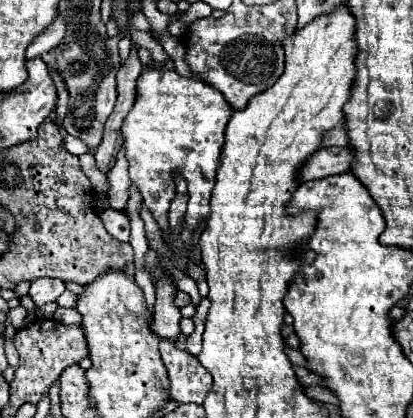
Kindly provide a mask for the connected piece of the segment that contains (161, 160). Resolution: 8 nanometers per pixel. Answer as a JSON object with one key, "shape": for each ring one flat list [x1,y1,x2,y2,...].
{"shape":[[150,70,140,74,138,86,136,86,136,104,126,116,122,124,122,136,124,136,124,146,126,146,126,158,130,162,130,180,138,186,138,190,144,196,144,204,148,210,154,214,160,230,164,236,168,236,170,226,168,226,168,208,170,202,174,200,174,172,180,172,180,176,188,182,188,210,186,210,186,220,182,228,182,242,186,250,186,274,194,282,206,280,206,268,204,262,192,262,192,236,196,228,208,220,210,216,210,192,216,184,216,172,222,164,222,146,224,146,224,130,234,114,234,108,226,102,222,92,218,92,214,86,194,80,194,78,184,78,178,72,168,72,168,70]]}

